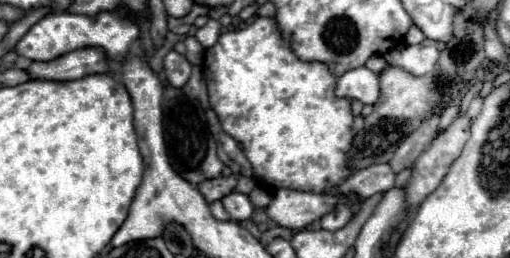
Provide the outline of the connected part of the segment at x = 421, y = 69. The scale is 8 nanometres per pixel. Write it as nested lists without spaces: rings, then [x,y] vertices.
[[[425,38],[417,46],[407,46],[405,50],[391,50],[385,54],[385,60],[393,66],[407,68],[407,72],[415,76],[425,76],[437,70],[439,44],[435,40]]]

